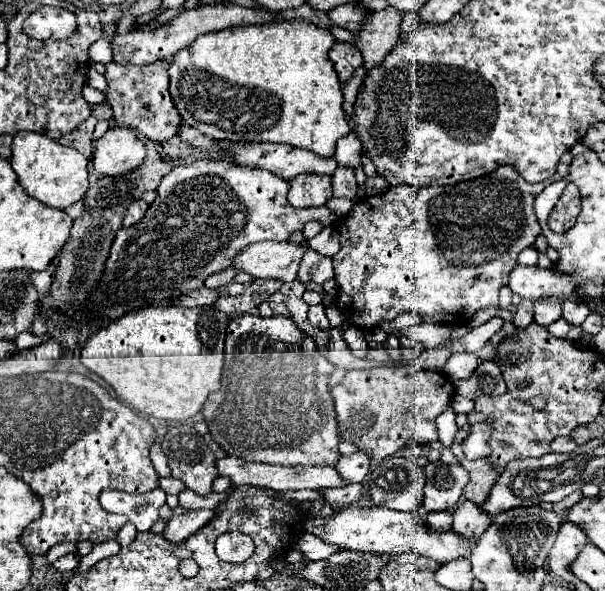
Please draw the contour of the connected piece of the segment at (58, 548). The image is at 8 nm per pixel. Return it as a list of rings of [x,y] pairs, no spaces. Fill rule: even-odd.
[[[68,542],[68,544],[56,544],[56,546],[52,546],[46,552],[46,560],[48,560],[48,564],[54,564],[58,558],[66,556],[68,552],[76,552],[76,544],[72,544],[72,542]]]

